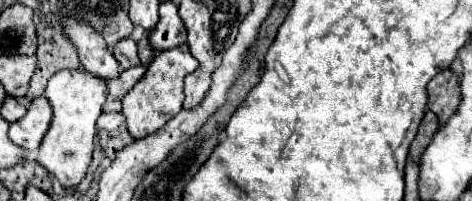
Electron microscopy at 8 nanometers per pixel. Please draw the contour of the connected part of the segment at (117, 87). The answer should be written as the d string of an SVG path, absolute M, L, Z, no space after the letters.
M130 67L126 71L122 71L116 79L106 81L108 83L108 99L104 103L104 111L120 111L120 101L122 97L130 91L132 85L136 85L136 81L140 79L140 75L144 75L144 67Z

